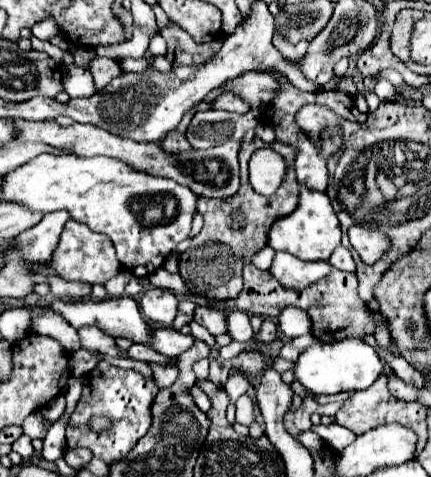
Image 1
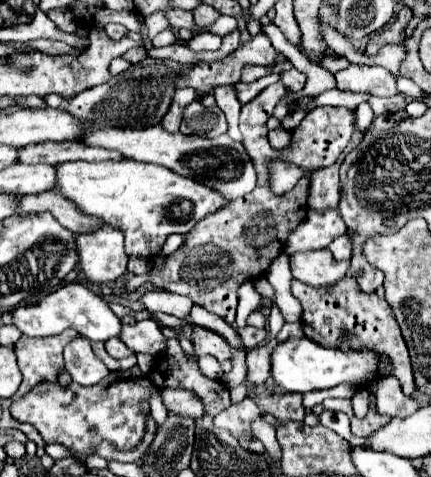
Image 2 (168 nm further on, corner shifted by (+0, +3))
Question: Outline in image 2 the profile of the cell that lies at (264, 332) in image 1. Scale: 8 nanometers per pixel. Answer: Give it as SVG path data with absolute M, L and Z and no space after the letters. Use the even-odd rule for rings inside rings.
M235 325L235 329L239 331L245 349L253 349L253 347L257 347L257 345L261 345L261 343L267 341L267 329L265 329L265 327L257 329L257 327L249 327L249 325L247 325L245 329L239 329L239 327Z

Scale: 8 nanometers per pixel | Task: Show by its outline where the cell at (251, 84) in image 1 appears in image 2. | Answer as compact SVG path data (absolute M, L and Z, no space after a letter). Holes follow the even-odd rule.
M287 69L287 71L281 71L281 79L279 79L289 91L301 91L303 85L305 85L305 75L299 73L297 69Z

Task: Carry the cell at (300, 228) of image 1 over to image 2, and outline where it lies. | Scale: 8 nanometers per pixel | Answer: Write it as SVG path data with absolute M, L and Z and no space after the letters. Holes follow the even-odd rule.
M307 209L307 217L293 229L285 241L283 251L293 255L297 251L325 249L333 243L335 237L345 233L345 223L337 209Z

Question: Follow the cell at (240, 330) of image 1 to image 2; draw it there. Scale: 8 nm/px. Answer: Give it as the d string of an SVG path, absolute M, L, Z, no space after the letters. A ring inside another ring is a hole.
M247 281L239 287L239 307L237 307L237 327L245 327L247 317L259 309L259 293L255 291L253 283Z

